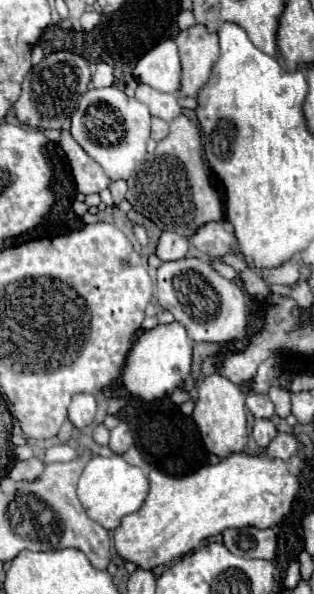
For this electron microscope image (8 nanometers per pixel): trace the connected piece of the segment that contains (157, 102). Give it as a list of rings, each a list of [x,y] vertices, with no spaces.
[[[138,85],[136,99],[142,101],[144,105],[148,105],[150,115],[160,117],[164,121],[172,121],[182,113],[182,107],[178,105],[178,97],[176,95],[156,91],[156,89],[148,87],[148,85]]]

